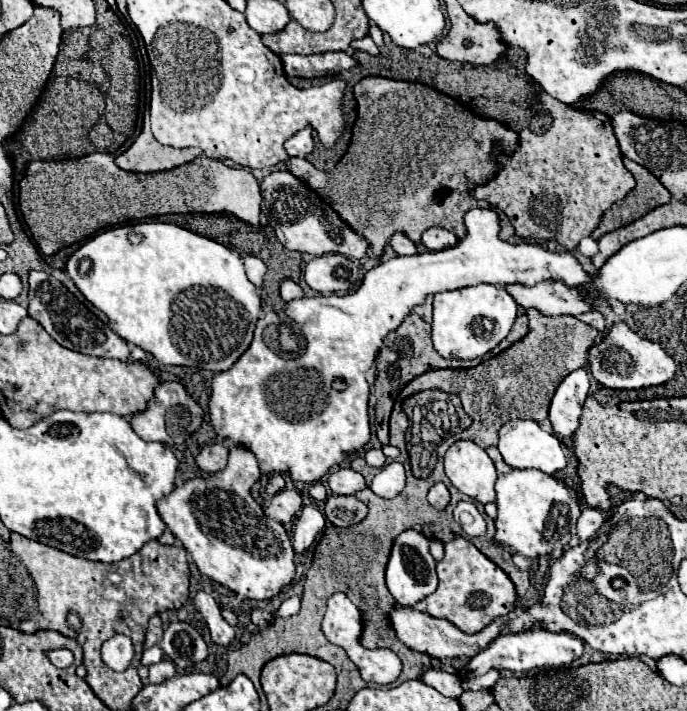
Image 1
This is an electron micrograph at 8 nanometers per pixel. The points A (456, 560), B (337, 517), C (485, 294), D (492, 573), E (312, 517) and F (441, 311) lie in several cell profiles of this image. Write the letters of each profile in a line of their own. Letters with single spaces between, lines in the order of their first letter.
A D
B
C F
E

